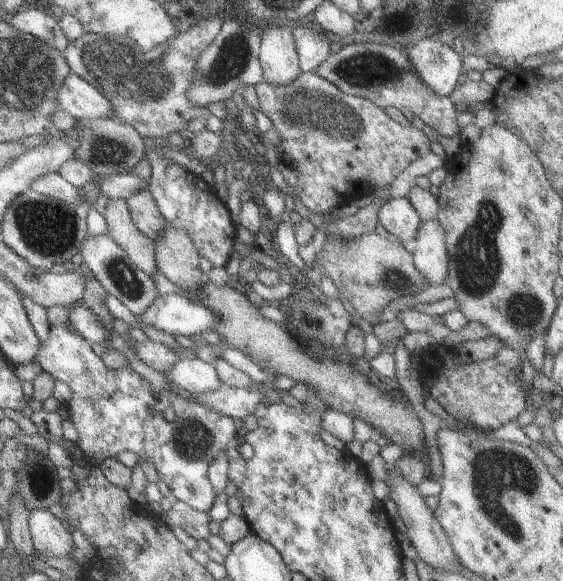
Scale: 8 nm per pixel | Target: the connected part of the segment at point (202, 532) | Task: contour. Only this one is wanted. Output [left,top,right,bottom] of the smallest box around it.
[162,500,211,540]

